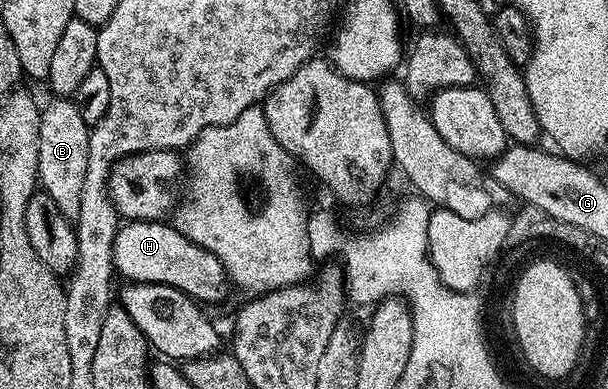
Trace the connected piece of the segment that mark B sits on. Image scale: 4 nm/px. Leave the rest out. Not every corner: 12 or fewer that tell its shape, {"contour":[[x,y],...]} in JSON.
{"contour":[[75,101],[40,111],[39,185],[69,220],[82,208],[90,127]]}

